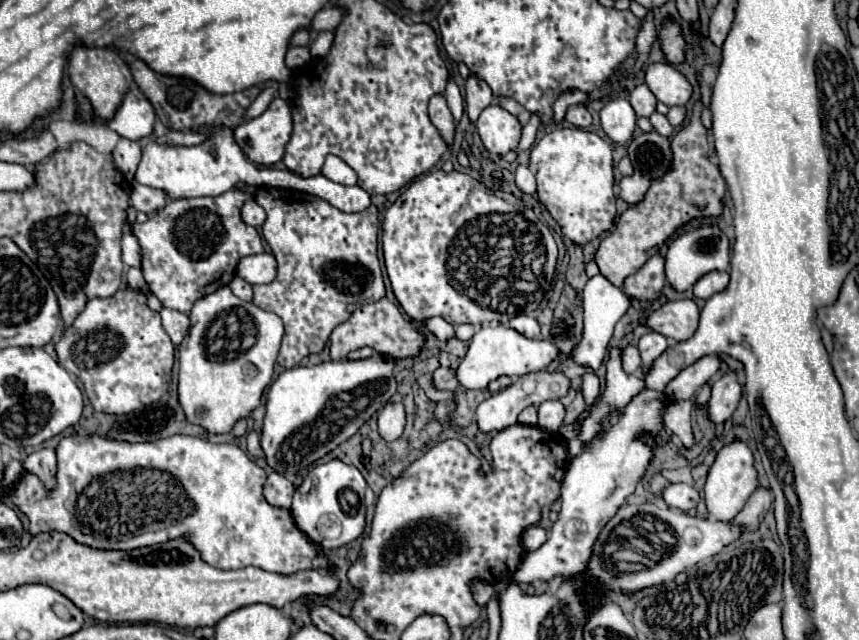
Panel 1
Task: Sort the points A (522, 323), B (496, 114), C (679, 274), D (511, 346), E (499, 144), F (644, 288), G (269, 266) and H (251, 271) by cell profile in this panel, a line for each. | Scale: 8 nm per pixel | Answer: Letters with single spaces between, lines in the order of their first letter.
A
B E
C
D
F
G H

